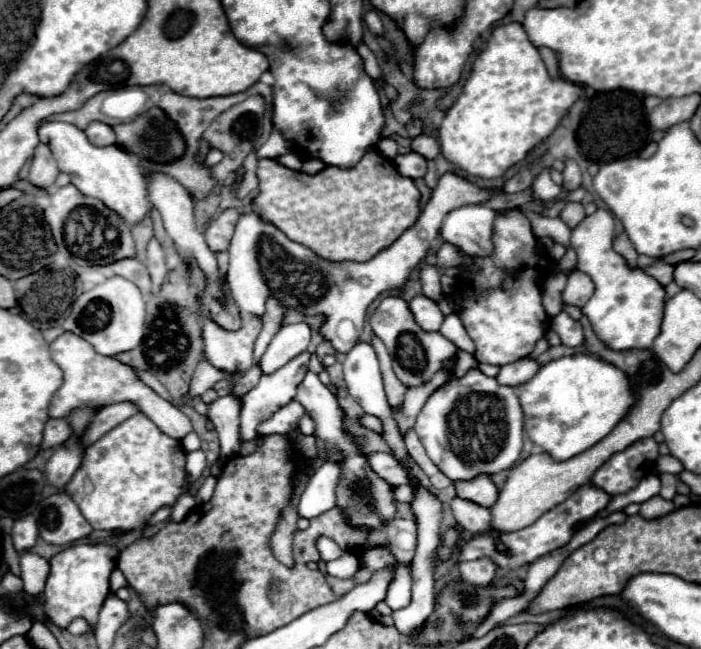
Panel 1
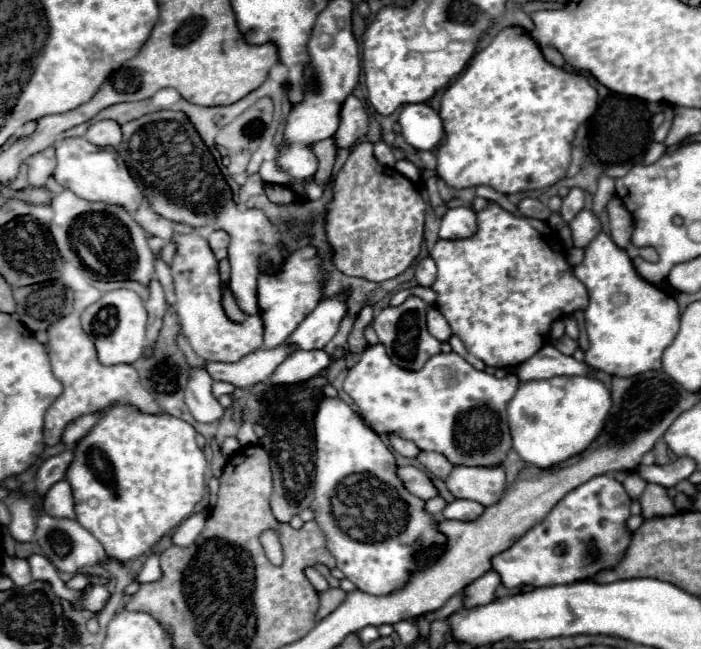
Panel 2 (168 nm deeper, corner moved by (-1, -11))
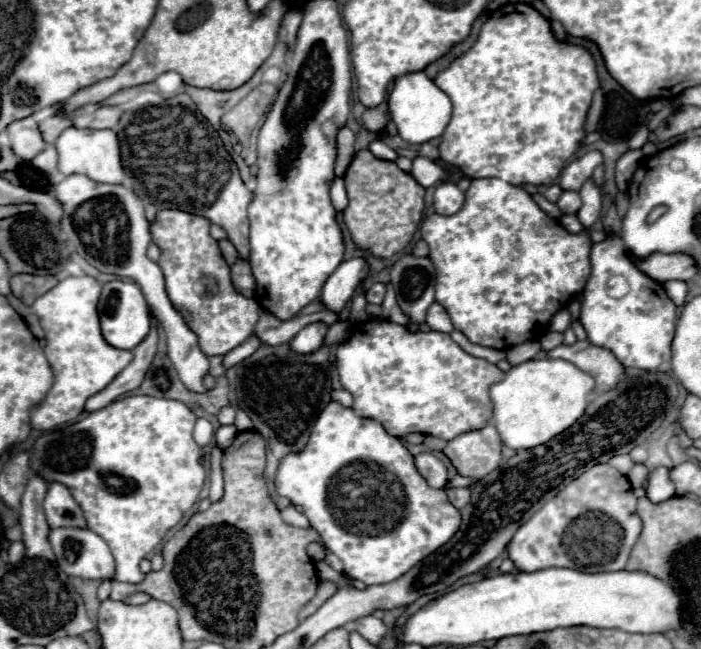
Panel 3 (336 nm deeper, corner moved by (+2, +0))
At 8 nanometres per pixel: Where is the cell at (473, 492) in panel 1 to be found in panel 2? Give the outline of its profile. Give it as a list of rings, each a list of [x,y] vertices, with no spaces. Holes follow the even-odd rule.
[[[456,467],[448,475],[448,489],[456,499],[470,499],[484,507],[496,503],[506,489],[504,467]]]

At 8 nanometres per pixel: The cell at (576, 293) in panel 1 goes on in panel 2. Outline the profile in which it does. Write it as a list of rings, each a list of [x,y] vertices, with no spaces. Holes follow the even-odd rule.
[[[488,201],[486,209],[476,213],[476,219],[478,231],[472,237],[438,239],[430,253],[438,267],[436,281],[430,287],[438,295],[434,307],[446,317],[470,355],[482,359],[488,367],[520,365],[546,345],[550,325],[556,319],[588,307],[588,291],[584,283],[574,277],[574,267],[566,259],[566,249],[558,233],[546,221],[516,217],[496,201]]]

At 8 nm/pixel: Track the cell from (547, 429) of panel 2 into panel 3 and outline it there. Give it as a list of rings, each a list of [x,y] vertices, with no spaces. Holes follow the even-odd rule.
[[[537,358],[513,366],[507,376],[491,386],[493,420],[505,446],[527,450],[549,442],[553,436],[571,428],[589,406],[589,394],[595,390],[595,380],[587,372],[565,360]]]

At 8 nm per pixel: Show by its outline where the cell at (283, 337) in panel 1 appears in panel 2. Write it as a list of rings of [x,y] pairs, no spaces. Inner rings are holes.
[[[346,293],[320,301],[318,307],[288,337],[288,343],[296,343],[300,349],[308,351],[322,349],[336,335],[346,309]]]

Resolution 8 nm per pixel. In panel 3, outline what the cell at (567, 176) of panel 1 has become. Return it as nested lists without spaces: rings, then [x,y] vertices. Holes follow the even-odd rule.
[[[565,190],[561,194],[561,198],[557,200],[557,206],[563,214],[577,214],[577,210],[581,208],[581,198],[579,198],[579,192],[573,192],[573,190]]]

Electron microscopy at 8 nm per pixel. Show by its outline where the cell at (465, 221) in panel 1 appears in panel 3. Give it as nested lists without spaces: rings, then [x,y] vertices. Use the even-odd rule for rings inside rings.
[[[439,184],[435,190],[435,212],[443,216],[457,214],[463,208],[465,194],[455,184]]]

